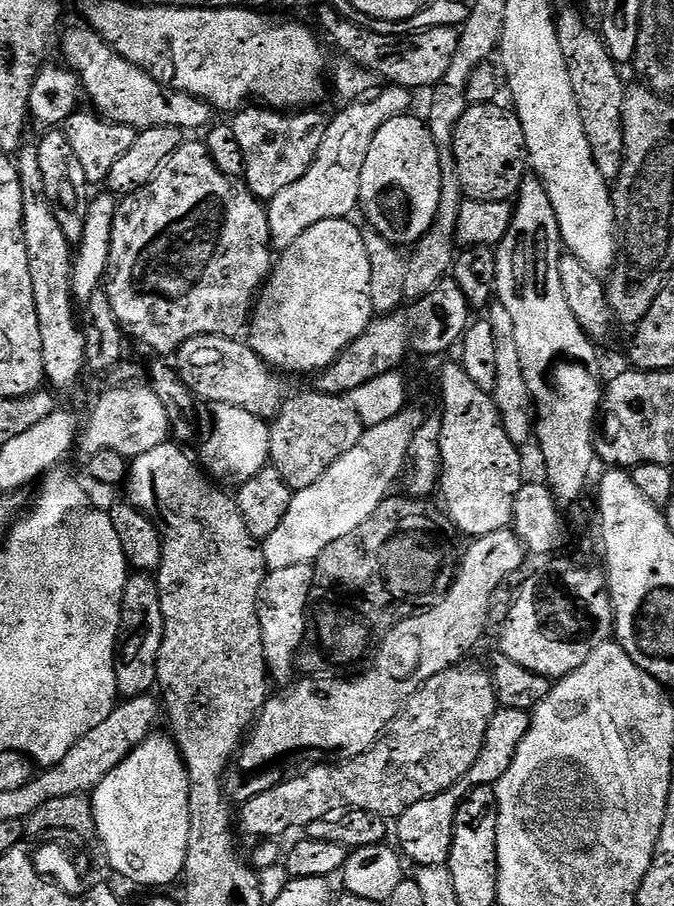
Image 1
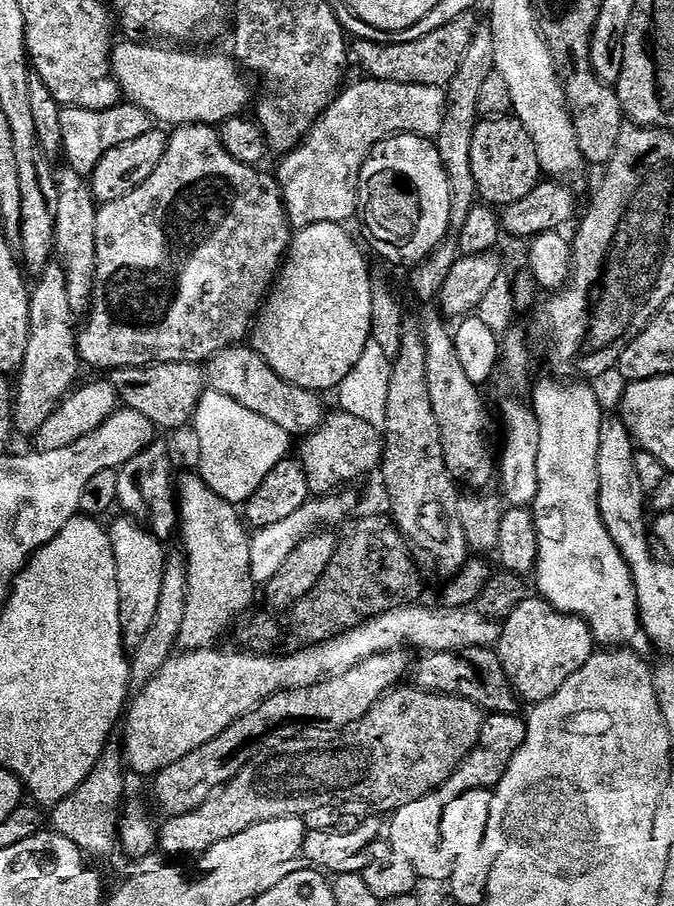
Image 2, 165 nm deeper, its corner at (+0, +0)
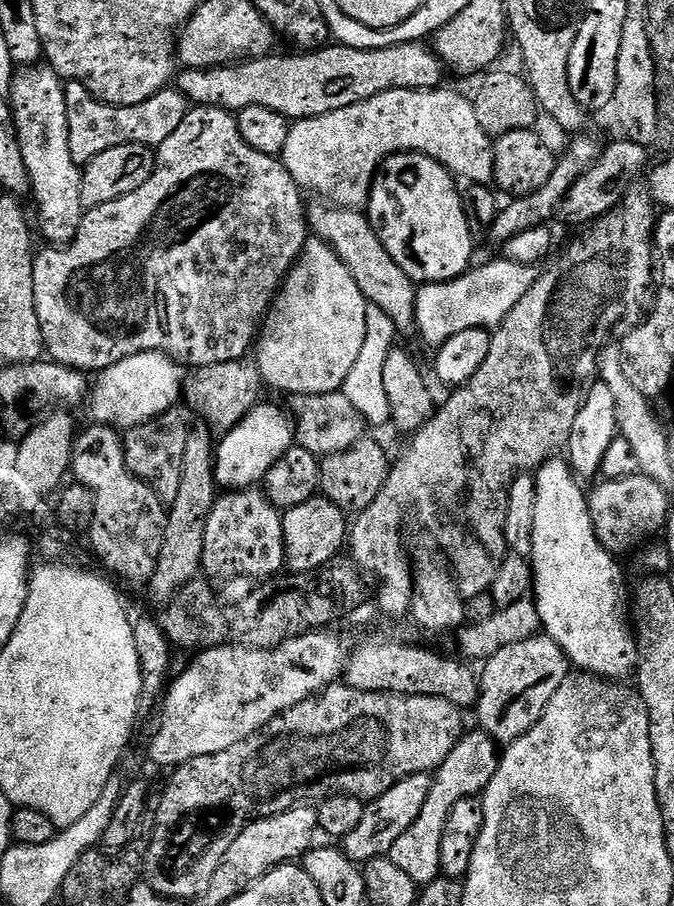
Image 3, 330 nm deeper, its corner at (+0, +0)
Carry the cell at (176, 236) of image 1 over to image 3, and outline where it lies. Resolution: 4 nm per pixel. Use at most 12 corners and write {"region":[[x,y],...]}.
{"region":[[189,107],[33,262],[47,355],[243,360],[310,238],[286,166]]}

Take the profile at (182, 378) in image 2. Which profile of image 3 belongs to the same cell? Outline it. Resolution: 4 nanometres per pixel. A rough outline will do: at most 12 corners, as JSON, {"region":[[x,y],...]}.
{"region":[[252,358],[197,368],[183,403],[222,438],[261,403]]}

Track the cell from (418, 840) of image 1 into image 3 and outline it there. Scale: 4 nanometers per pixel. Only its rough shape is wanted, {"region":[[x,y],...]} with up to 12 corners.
{"region":[[465,731],[390,858],[417,886],[441,879],[442,830],[490,786],[502,752]]}

